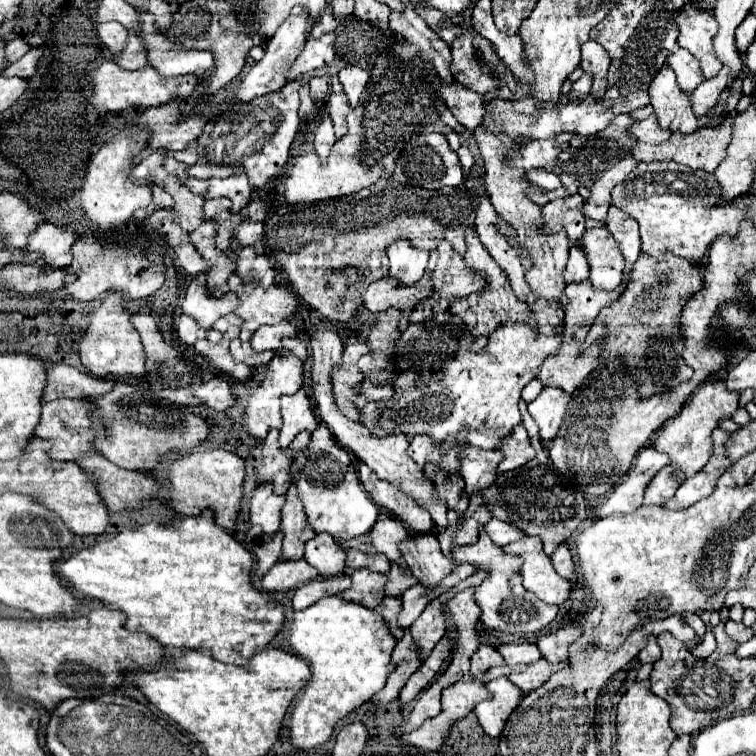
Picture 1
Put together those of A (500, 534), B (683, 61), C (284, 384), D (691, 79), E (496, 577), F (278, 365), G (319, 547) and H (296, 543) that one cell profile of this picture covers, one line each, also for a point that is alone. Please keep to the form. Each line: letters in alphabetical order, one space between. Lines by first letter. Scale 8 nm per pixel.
A
B D
C F
E
G
H

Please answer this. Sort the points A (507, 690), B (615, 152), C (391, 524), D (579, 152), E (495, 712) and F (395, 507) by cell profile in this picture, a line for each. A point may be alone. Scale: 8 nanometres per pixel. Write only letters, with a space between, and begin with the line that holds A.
A E
B D
C
F

